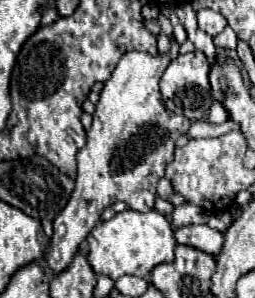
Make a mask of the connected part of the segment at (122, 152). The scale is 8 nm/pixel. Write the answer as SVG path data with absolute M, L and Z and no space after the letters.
M177 43L171 44L170 50L165 56L161 56L161 54L151 56L151 54L145 54L145 52L127 52L119 60L111 78L105 82L101 98L95 106L93 126L87 132L87 144L77 154L75 190L73 190L67 206L53 220L53 236L51 236L51 246L45 254L45 260L55 274L67 270L67 266L73 262L75 254L79 252L79 244L85 240L89 230L101 220L101 212L107 206L111 206L113 202L121 200L131 210L137 210L137 212L153 210L155 186L157 186L157 180L163 178L165 164L169 164L171 158L173 158L175 140L183 132L187 132L189 126L191 126L191 122L185 116L169 112L163 106L163 100L161 100L161 94L159 94L159 78L161 78L163 70L167 68L169 62L179 55L179 48L180 45Z

